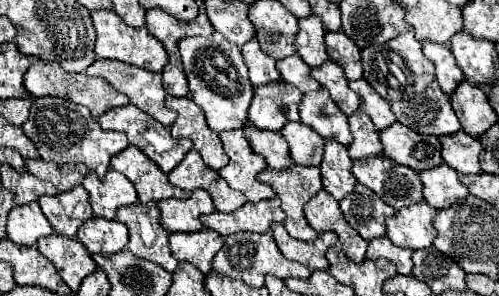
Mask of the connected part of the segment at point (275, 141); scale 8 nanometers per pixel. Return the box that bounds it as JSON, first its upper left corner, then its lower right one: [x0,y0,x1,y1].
[243,120,295,170]

